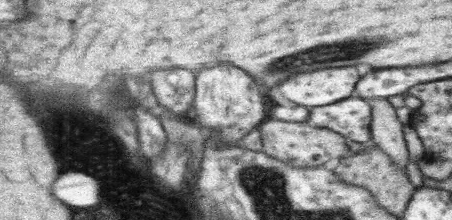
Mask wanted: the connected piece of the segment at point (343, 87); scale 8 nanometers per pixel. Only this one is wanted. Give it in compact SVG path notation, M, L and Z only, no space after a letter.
M335 67L335 69L321 69L311 73L299 73L287 81L281 83L281 91L298 105L307 107L319 107L319 105L331 105L341 99L347 99L353 95L355 85L362 79L357 67Z

